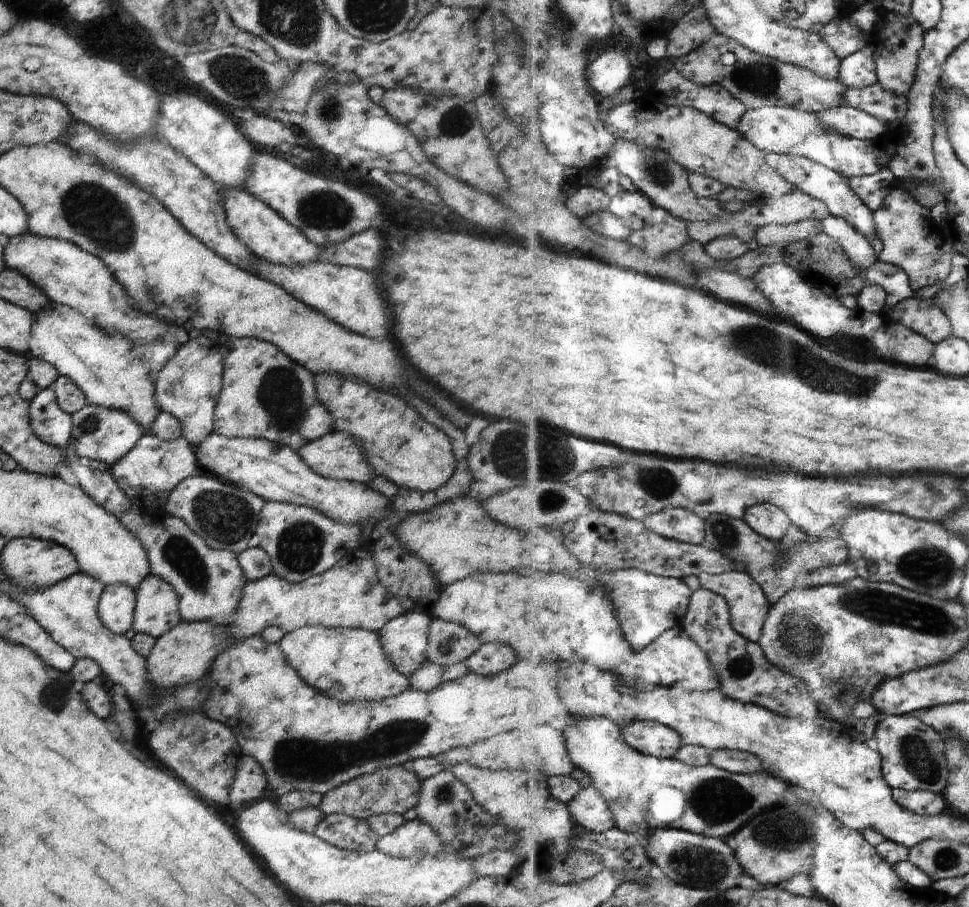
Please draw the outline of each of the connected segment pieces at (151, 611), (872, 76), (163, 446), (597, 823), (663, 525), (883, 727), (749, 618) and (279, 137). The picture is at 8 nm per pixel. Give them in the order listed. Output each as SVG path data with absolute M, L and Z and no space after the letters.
M155 574L146 576L135 588L134 632L157 639L180 621L176 591Z
M864 52L843 59L841 66L841 81L847 87L863 89L879 82L877 71L877 56L866 56Z
M144 434L116 464L109 467L112 478L126 496L130 497L131 508L142 514L158 515L164 510L170 491L197 470L195 448L182 436L165 441L152 434Z
M593 784L584 787L570 803L576 820L588 831L605 833L617 826L617 816L602 791Z
M666 509L642 521L662 536L682 540L685 543L704 545L707 539L705 518L690 510Z
M890 715L886 719L880 721L876 737L879 745L878 749L885 758L883 771L886 780L893 789L932 791L945 795L946 789L949 787L949 775L952 766L950 766L949 757L946 754L948 750L946 736L938 732L937 728L926 724L921 718L918 718L918 716Z
M733 570L719 575L703 572L699 575L703 587L725 596L733 608L733 625L739 633L750 640L760 643L766 621L770 617L772 602L765 593L763 586L748 571Z
M263 112L255 120L243 121L240 130L251 142L275 151L282 143L308 148L308 138L296 135L280 121L270 120Z

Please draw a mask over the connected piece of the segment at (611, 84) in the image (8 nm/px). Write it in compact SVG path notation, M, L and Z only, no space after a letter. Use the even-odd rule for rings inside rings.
M620 51L608 52L592 62L592 66L588 68L588 78L598 92L602 92L604 96L612 96L632 82L634 68L626 54L620 54Z

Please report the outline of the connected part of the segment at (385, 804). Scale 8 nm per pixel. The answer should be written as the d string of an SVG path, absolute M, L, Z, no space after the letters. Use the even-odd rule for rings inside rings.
M403 765L378 768L373 773L357 776L326 792L318 808L325 815L342 813L360 820L384 813L403 815L418 804L421 782L415 772L409 771Z

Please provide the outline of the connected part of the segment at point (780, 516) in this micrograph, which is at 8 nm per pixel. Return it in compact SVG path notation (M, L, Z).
M762 503L753 506L744 520L752 525L754 530L770 540L781 541L788 534L793 520L778 505Z

